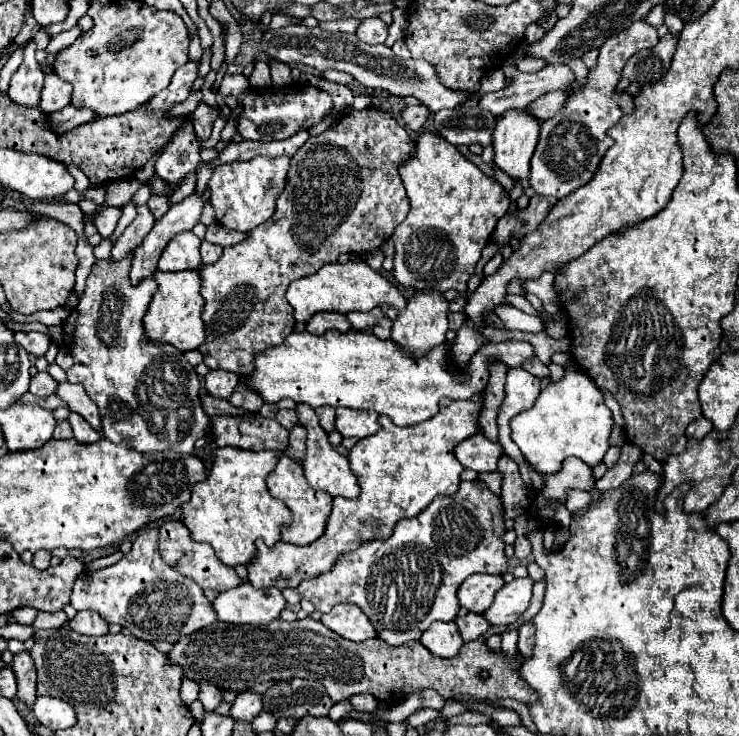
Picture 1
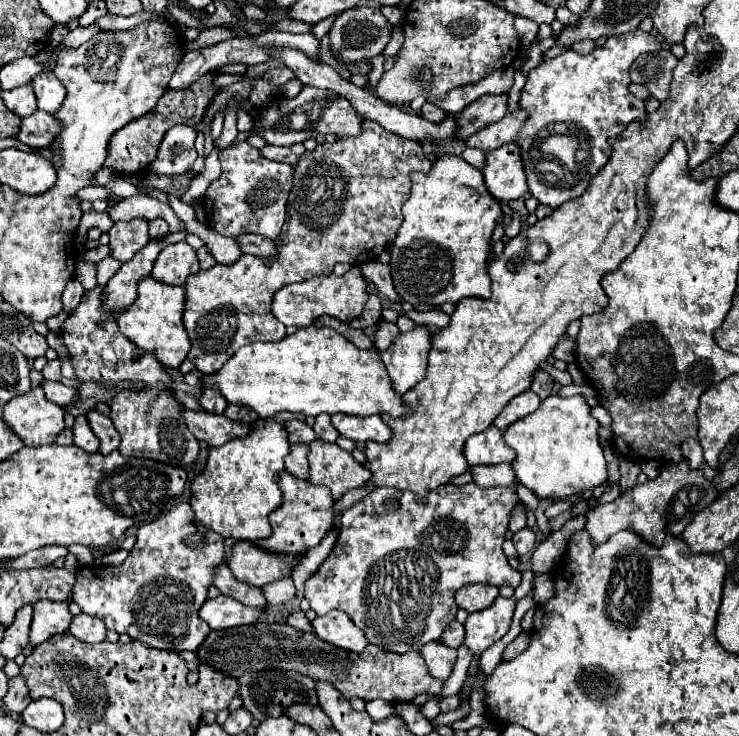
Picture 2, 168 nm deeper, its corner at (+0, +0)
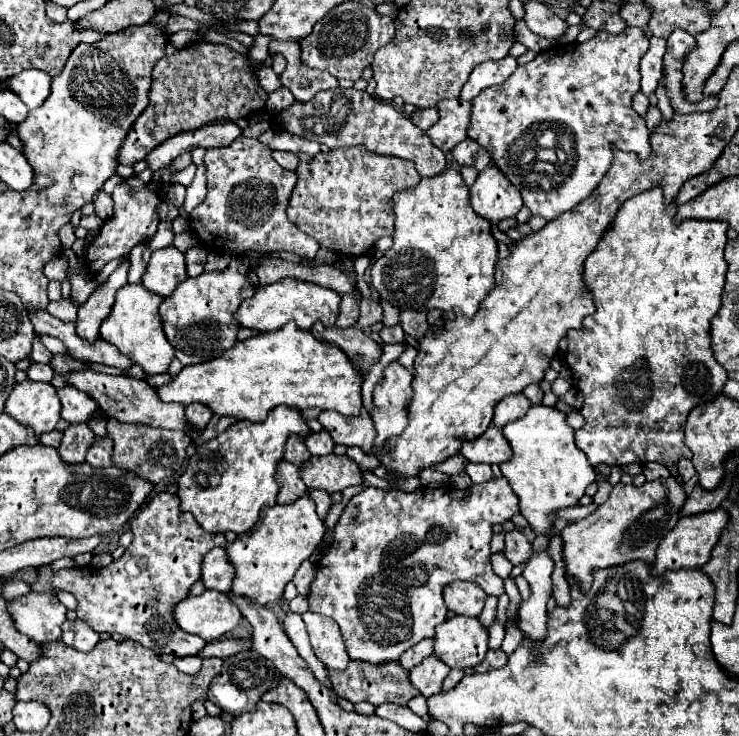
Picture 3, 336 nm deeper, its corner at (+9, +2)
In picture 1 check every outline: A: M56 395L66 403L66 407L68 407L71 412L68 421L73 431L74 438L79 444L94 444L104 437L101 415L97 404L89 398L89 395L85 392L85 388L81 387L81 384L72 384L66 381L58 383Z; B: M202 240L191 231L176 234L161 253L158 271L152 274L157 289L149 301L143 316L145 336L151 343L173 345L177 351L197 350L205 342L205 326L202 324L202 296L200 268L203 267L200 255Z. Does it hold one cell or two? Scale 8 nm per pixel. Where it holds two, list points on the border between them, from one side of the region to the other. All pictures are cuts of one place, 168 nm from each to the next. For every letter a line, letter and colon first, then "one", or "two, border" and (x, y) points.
A: two, border (71, 412), (74, 411), (80, 414), (101, 437)
B: two, border (158, 271), (178, 271), (183, 269), (199, 271)

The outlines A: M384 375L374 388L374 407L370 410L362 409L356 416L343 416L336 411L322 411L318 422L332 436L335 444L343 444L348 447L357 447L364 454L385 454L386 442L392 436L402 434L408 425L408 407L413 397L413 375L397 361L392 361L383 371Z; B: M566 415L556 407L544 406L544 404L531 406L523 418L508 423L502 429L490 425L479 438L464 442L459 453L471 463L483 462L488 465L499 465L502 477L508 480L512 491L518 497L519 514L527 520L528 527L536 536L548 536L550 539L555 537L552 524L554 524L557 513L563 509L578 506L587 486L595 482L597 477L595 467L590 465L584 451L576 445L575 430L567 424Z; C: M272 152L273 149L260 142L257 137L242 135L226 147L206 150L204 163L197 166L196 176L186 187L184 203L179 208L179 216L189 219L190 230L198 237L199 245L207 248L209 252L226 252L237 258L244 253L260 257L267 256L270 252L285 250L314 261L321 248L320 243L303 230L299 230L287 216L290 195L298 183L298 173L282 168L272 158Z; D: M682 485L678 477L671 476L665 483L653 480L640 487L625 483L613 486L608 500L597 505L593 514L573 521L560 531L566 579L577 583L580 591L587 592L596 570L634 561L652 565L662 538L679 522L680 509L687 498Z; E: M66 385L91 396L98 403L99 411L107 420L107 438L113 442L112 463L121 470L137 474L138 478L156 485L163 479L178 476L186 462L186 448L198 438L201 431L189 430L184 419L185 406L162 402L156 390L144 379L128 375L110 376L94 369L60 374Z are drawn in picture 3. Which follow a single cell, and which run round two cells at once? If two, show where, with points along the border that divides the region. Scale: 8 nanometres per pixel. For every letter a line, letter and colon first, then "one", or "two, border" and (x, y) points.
A: two, border (370, 413), (369, 415), (375, 430), (375, 438), (371, 443), (372, 452)
B: two, border (501, 429), (512, 453), (506, 461), (498, 464)
C: two, border (203, 164), (205, 168), (205, 196), (189, 213), (189, 218)
D: one
E: two, border (108, 419), (115, 418), (123, 422), (180, 429), (185, 431), (192, 439)

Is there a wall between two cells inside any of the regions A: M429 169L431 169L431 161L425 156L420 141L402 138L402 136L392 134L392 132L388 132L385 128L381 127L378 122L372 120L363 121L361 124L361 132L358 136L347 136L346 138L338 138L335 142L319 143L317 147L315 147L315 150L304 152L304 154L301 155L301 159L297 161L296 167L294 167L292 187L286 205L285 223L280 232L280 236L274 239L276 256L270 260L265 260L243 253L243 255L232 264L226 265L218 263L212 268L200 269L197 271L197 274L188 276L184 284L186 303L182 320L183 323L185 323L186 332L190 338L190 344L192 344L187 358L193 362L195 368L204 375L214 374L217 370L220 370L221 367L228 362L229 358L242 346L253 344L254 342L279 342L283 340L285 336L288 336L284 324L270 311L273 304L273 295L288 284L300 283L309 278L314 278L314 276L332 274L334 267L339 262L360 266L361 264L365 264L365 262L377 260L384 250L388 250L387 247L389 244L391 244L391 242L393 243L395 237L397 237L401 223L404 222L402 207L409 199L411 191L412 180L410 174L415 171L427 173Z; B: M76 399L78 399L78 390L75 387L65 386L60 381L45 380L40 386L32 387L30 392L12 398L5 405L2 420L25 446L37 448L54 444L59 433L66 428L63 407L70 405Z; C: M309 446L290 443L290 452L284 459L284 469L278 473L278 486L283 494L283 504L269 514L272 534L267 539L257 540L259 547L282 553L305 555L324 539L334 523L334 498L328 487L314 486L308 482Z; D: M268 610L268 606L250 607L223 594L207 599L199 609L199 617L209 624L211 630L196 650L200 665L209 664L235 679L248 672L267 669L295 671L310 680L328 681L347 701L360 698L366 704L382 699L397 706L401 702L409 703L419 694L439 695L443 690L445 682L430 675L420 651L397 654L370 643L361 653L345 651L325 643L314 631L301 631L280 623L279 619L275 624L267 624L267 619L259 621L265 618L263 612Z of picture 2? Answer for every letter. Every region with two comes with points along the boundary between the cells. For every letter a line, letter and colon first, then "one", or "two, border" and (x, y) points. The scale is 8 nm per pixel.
A: one
B: two, border (40, 385), (44, 395), (62, 407)
C: two, border (283, 469), (297, 478), (307, 479)
D: two, border (258, 621), (234, 626), (211, 630)

